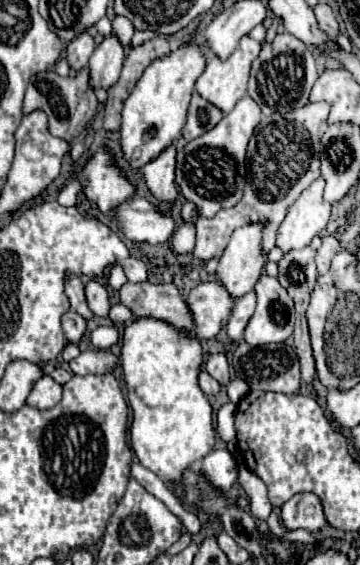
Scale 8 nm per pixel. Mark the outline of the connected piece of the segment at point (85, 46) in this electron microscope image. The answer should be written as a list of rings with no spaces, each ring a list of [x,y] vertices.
[[[82,32],[82,34],[76,36],[72,42],[68,42],[66,56],[68,56],[70,68],[80,70],[80,68],[88,66],[88,60],[90,60],[94,48],[96,48],[96,42],[94,42],[94,38],[90,36],[90,32]]]

